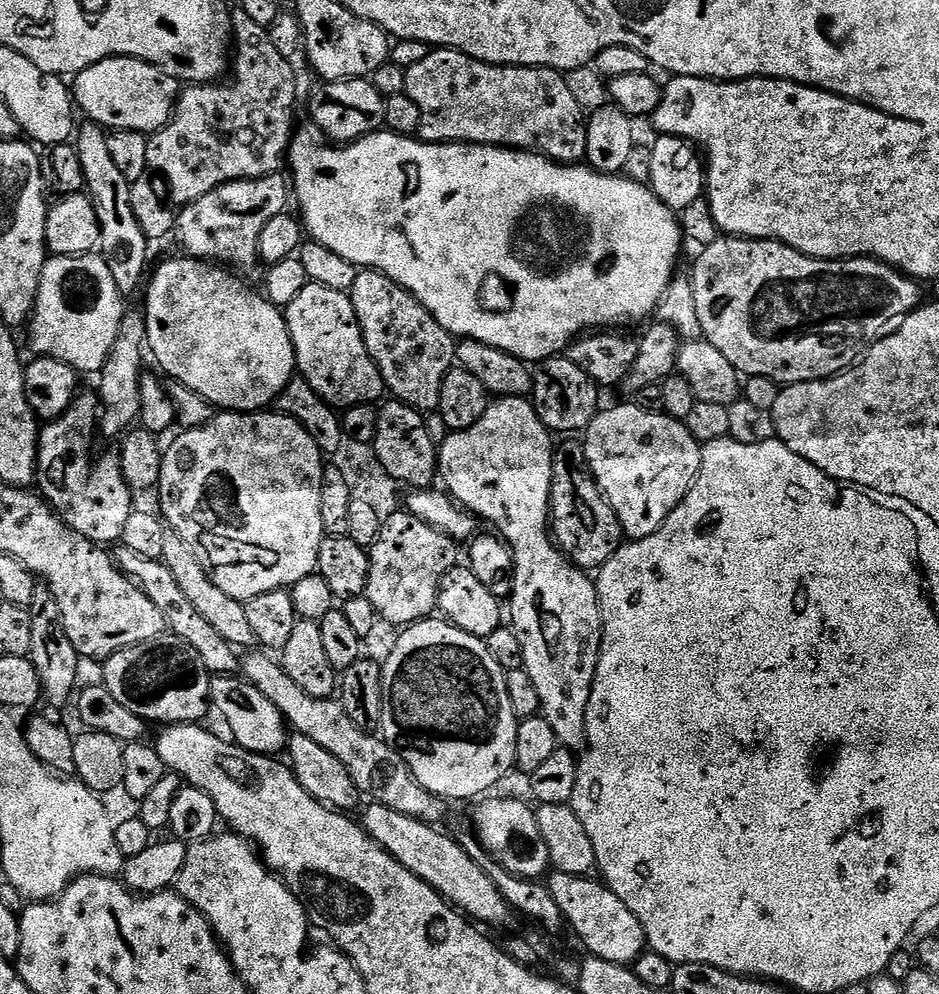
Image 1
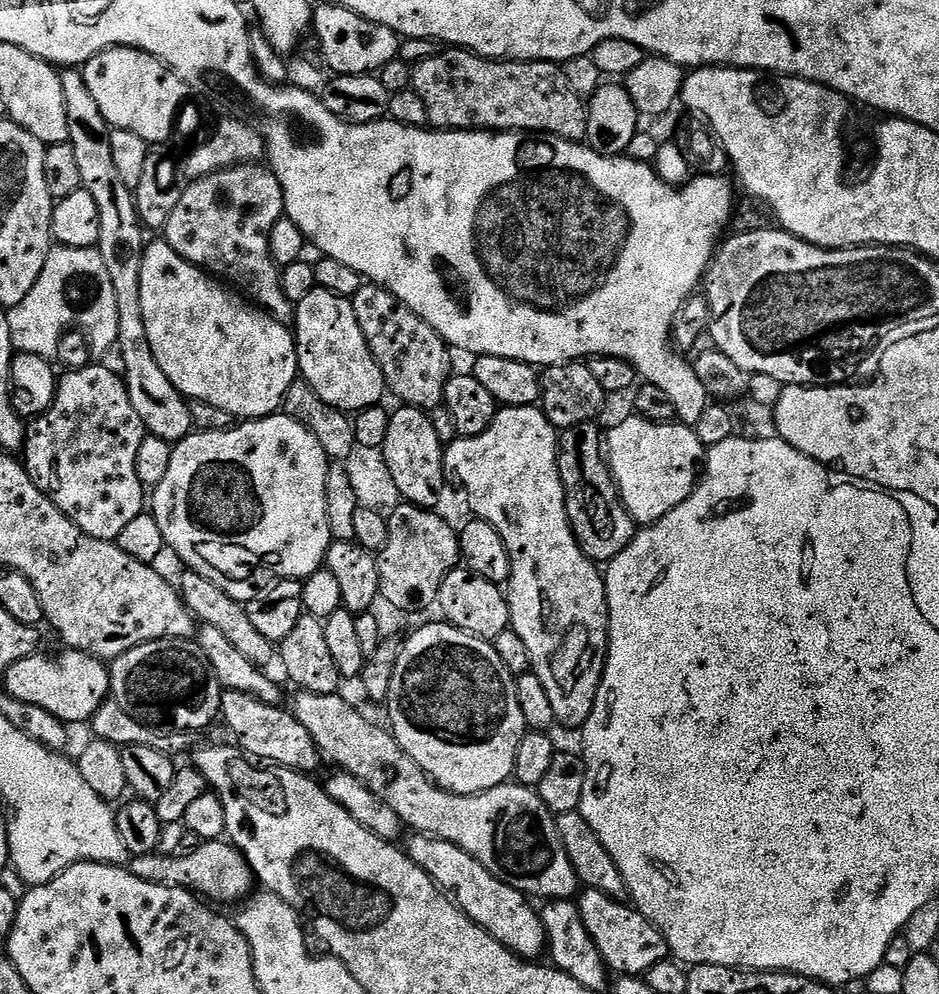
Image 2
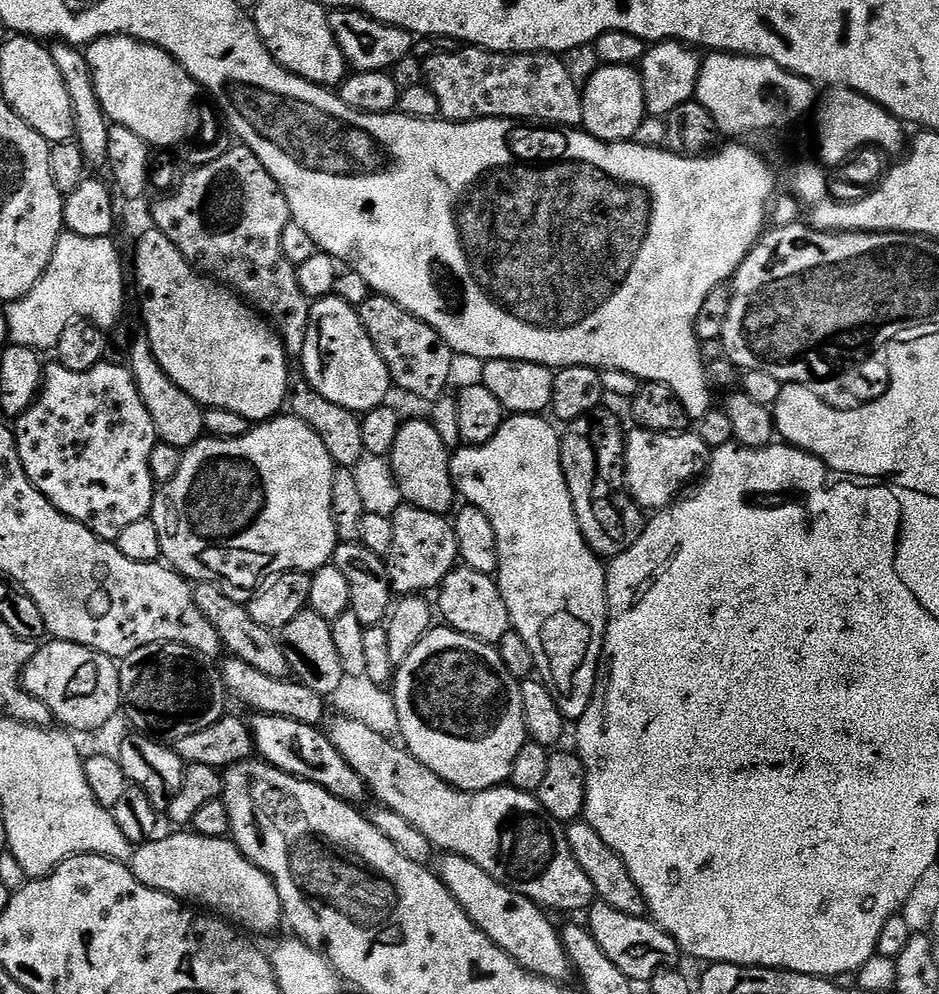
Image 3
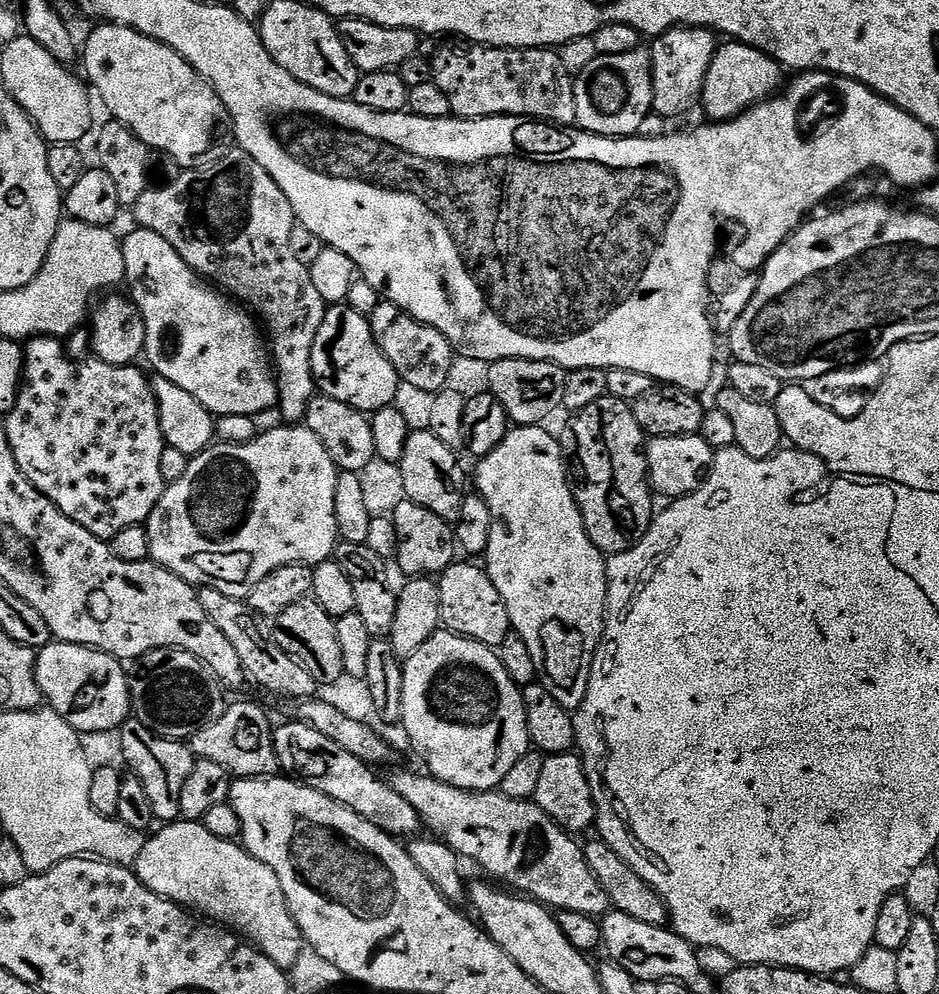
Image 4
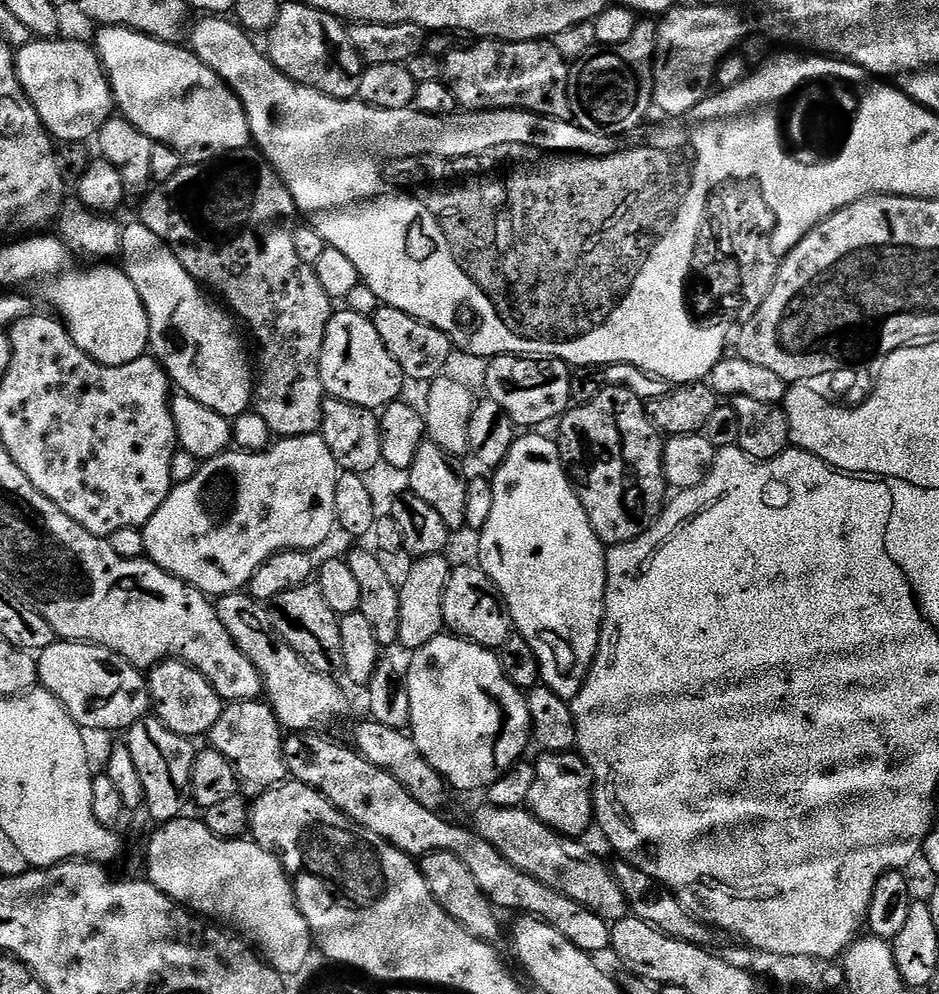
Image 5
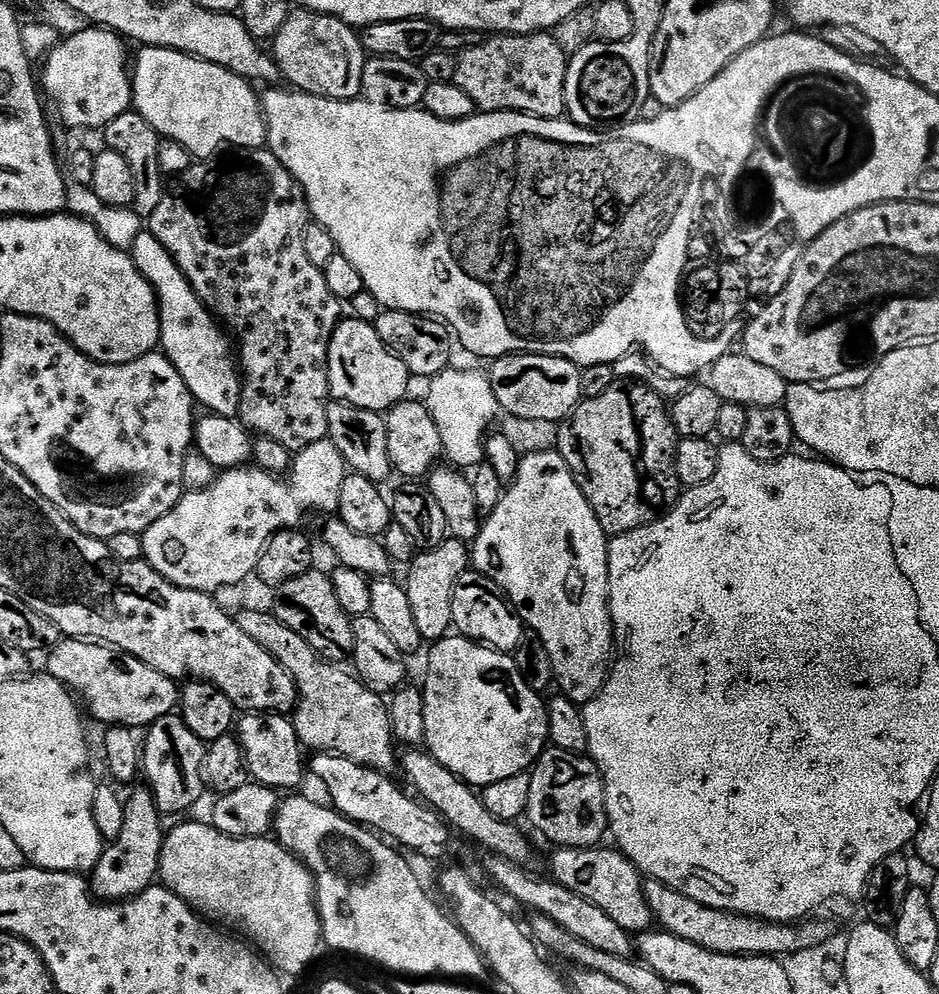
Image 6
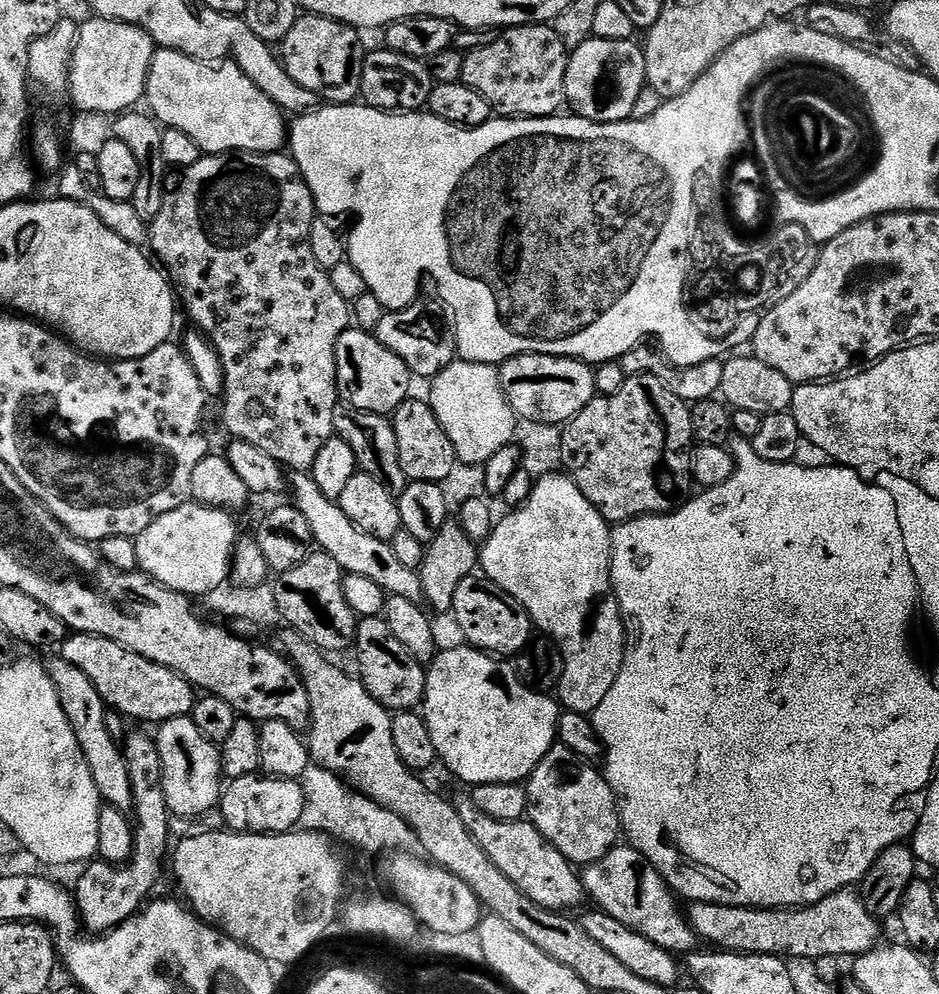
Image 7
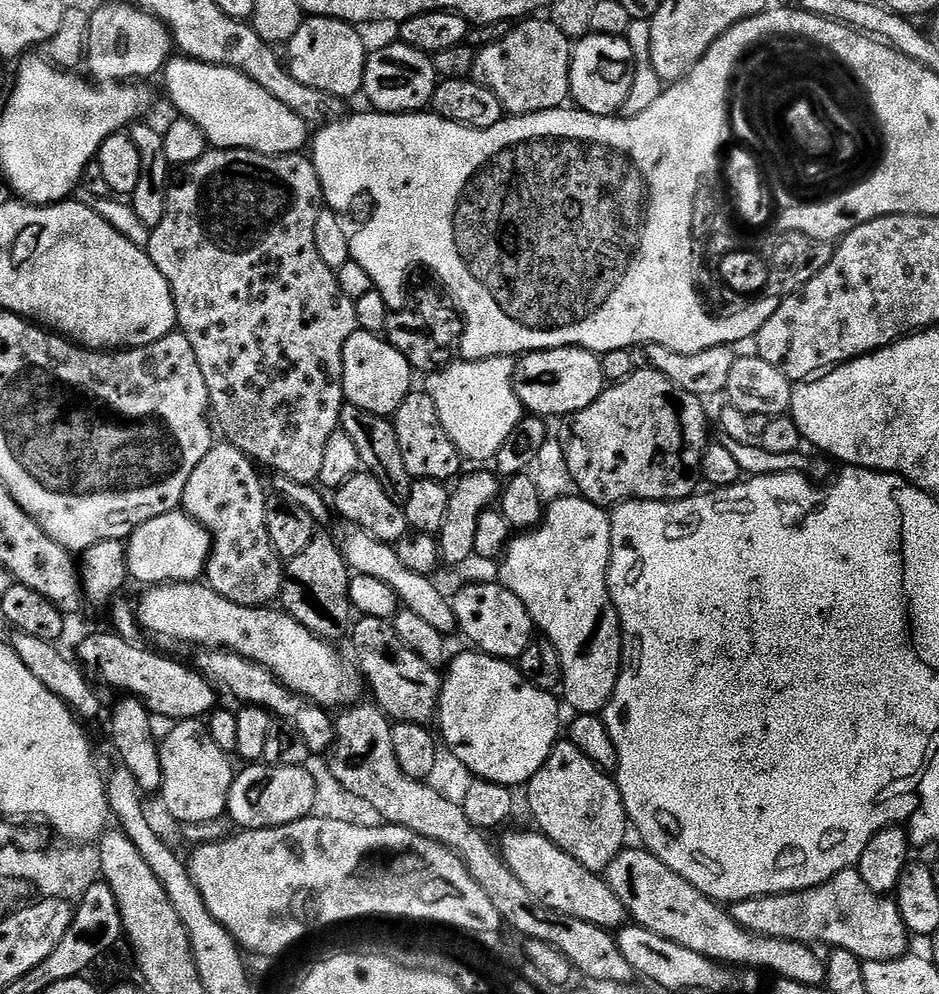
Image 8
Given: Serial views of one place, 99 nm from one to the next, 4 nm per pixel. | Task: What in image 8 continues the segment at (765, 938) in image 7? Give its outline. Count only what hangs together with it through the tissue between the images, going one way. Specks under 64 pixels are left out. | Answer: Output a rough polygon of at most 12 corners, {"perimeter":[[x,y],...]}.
{"perimeter":[[847,868],[731,905],[755,936],[828,944],[861,962],[909,951],[895,899]]}

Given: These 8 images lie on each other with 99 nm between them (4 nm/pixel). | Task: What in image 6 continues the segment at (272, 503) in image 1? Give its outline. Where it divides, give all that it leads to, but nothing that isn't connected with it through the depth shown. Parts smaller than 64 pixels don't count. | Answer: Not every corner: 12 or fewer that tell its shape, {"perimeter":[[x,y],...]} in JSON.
{"perimeter":[[327,438],[286,478],[255,466],[185,491],[143,532],[143,559],[216,594],[255,573],[271,536],[339,513]]}

